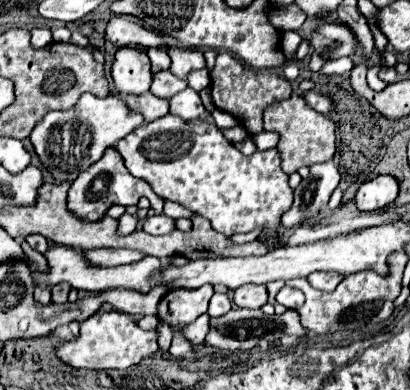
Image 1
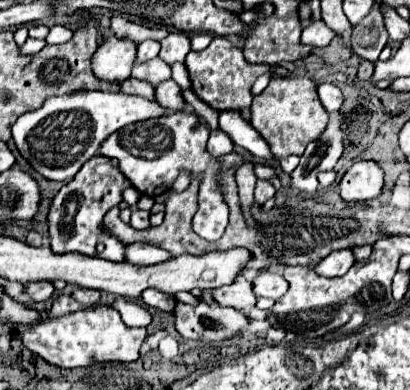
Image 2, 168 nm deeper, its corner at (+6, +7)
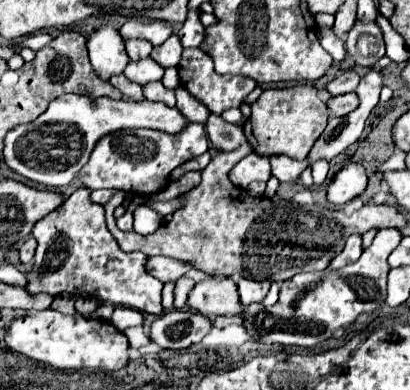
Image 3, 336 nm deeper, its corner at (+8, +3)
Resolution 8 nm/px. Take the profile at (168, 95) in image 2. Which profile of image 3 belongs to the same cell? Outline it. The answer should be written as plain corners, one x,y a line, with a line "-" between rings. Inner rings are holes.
160,81
146,83
146,85
144,85
144,99
148,99
148,101
162,101
162,103
166,103
166,105
176,105
174,91
166,89

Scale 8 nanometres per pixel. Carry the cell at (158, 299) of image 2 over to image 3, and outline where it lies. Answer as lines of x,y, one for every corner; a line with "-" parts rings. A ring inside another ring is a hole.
82,187
74,191
56,213
50,213
34,225
32,235
38,247
34,265
26,275
26,291
30,295
50,293
56,297
66,293
132,307
150,315
162,313
162,285
146,271
148,255
124,253
116,245
116,239
104,221
104,207
90,201
88,189

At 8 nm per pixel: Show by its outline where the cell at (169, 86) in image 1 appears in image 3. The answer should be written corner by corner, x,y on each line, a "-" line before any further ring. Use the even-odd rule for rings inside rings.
146,57
142,61
130,61
124,69
124,75
138,85
146,85
150,81
160,81
164,75
164,69
160,65
156,65
154,59

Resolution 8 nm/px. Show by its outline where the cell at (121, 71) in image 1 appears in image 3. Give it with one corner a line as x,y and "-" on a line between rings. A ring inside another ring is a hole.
104,25
96,29
88,37
86,45
88,45
92,67
104,79
110,79
116,73
122,73
130,61
124,49
124,39
112,25

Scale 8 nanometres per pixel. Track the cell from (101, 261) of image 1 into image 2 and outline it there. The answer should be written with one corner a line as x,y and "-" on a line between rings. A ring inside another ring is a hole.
130,243
126,245
126,261
138,263
138,265
154,265
170,259
172,255
166,249
146,245
146,243

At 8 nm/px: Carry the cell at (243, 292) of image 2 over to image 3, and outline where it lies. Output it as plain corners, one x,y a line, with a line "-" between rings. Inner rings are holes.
204,279
194,285
188,293
188,307
196,309
206,317
218,315
238,315
242,305
238,299
238,289
232,279

